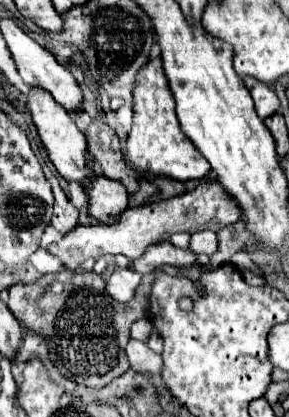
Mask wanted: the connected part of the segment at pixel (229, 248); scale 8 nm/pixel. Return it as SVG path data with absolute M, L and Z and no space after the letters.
M238 221L234 225L228 225L219 232L218 237L218 253L212 255L210 263L208 265L192 265L188 267L184 273L188 275L188 279L196 281L202 271L212 271L212 269L218 269L222 263L228 263L230 257L242 249L242 245L246 245L248 241L252 241L252 233L246 229L246 221Z

